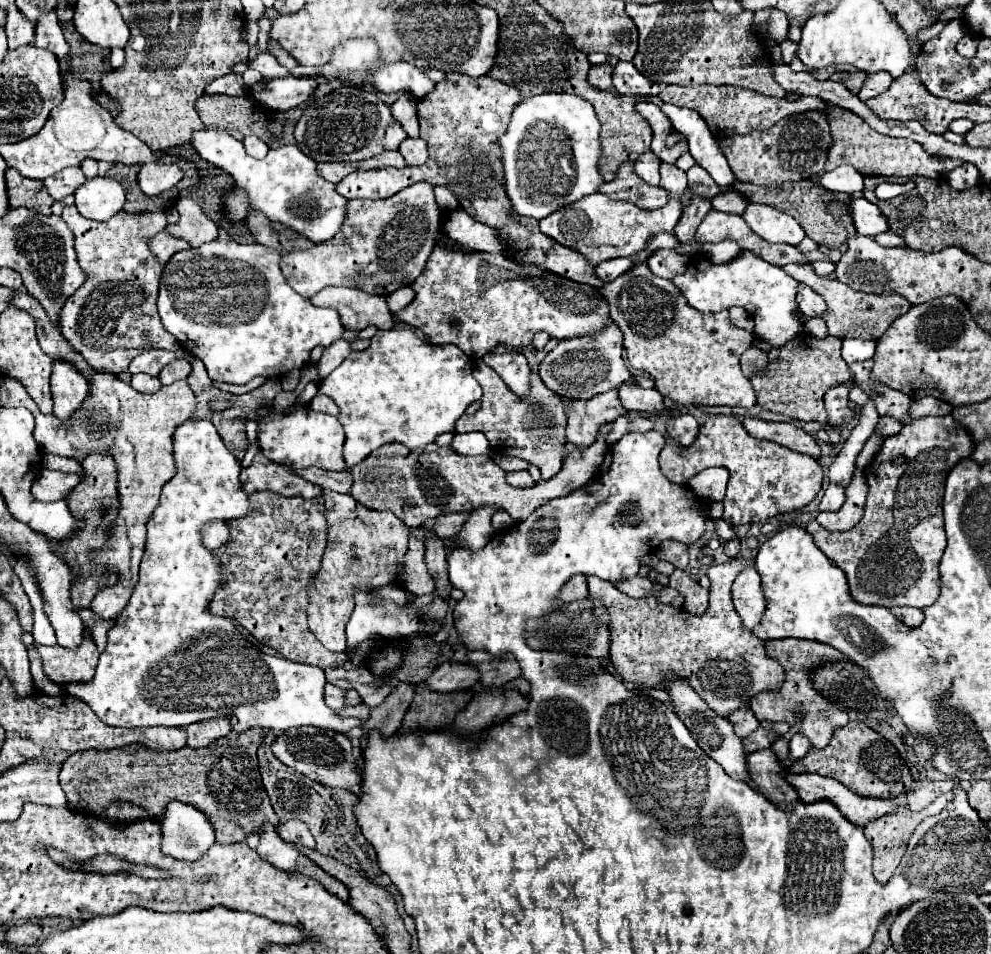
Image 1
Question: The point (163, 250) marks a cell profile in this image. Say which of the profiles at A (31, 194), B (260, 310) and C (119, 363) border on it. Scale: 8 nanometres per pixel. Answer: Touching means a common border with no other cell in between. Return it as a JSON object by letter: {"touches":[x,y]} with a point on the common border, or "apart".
{"A":"apart","B":{"touches":[174,253]},"C":{"touches":[151,250]}}

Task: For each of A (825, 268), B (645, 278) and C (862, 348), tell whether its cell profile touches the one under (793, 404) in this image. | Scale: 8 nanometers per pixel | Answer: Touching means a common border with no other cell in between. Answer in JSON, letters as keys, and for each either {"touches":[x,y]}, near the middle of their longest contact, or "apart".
{"A":"apart","B":{"touches":[754,390]},"C":{"touches":[841,354]}}

